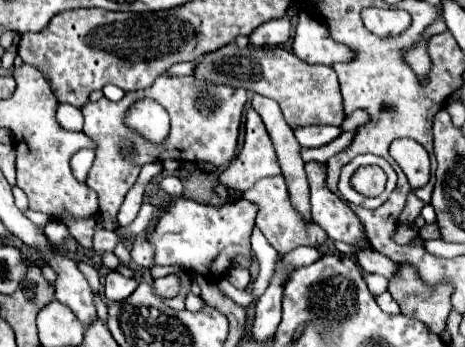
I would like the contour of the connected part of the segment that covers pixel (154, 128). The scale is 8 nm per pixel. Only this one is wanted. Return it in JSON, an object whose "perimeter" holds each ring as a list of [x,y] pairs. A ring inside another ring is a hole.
{"perimeter":[[[142,98],[128,108],[128,126],[152,144],[164,142],[170,134],[168,112],[152,98]]]}

